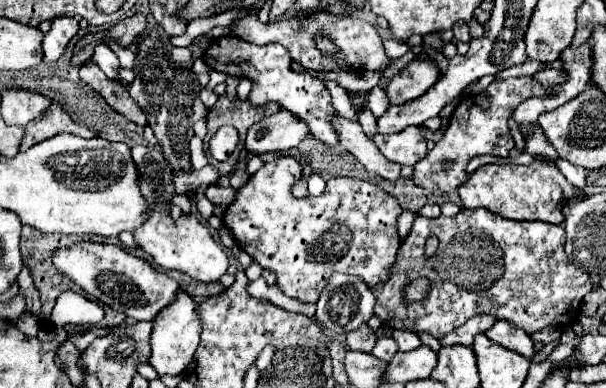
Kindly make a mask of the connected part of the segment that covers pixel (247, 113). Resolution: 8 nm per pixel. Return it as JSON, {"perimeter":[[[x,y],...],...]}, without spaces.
{"perimeter":[[[227,94],[219,96],[217,104],[213,110],[209,110],[209,116],[207,116],[207,136],[203,138],[203,144],[205,144],[205,150],[207,150],[207,142],[209,138],[223,126],[223,124],[231,124],[237,128],[239,132],[239,146],[235,150],[235,154],[239,154],[243,150],[243,144],[245,144],[245,132],[251,124],[255,124],[257,120],[261,120],[263,116],[267,114],[273,114],[277,112],[281,106],[277,102],[267,102],[263,106],[255,106],[251,104],[249,98],[241,100],[241,98],[235,98],[235,100],[229,100]]]}

